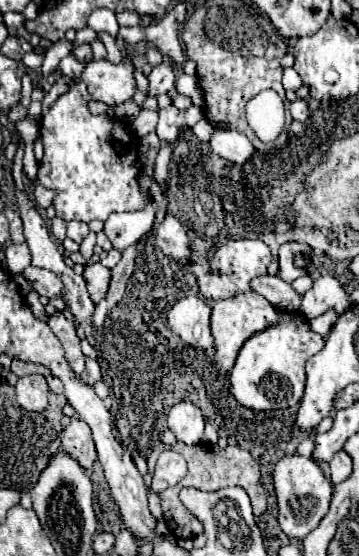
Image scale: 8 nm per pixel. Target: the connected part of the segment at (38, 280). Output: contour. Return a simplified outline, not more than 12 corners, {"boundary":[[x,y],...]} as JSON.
{"boundary":[[28,266],[22,276],[46,298],[64,298],[64,284],[54,272]]}

